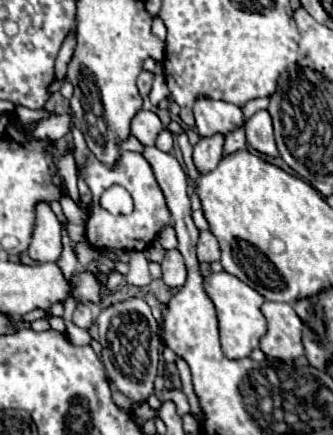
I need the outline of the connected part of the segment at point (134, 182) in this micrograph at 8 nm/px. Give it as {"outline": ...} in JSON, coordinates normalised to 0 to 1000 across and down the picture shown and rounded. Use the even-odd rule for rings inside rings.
{"outline":[[[366,347],[342,379],[306,379],[276,352],[264,352],[258,379],[240,389],[240,407],[258,416],[258,425],[276,439],[282,476],[264,490],[264,508],[258,508],[258,554],[276,568],[432,577],[474,545],[474,536],[511,513],[511,485],[498,476],[492,448],[462,411],[450,375],[420,352]],[[342,421],[354,421],[390,439],[390,448],[402,457],[402,485],[390,494],[336,494],[300,471],[300,453],[306,453],[312,434],[324,434]]]}

